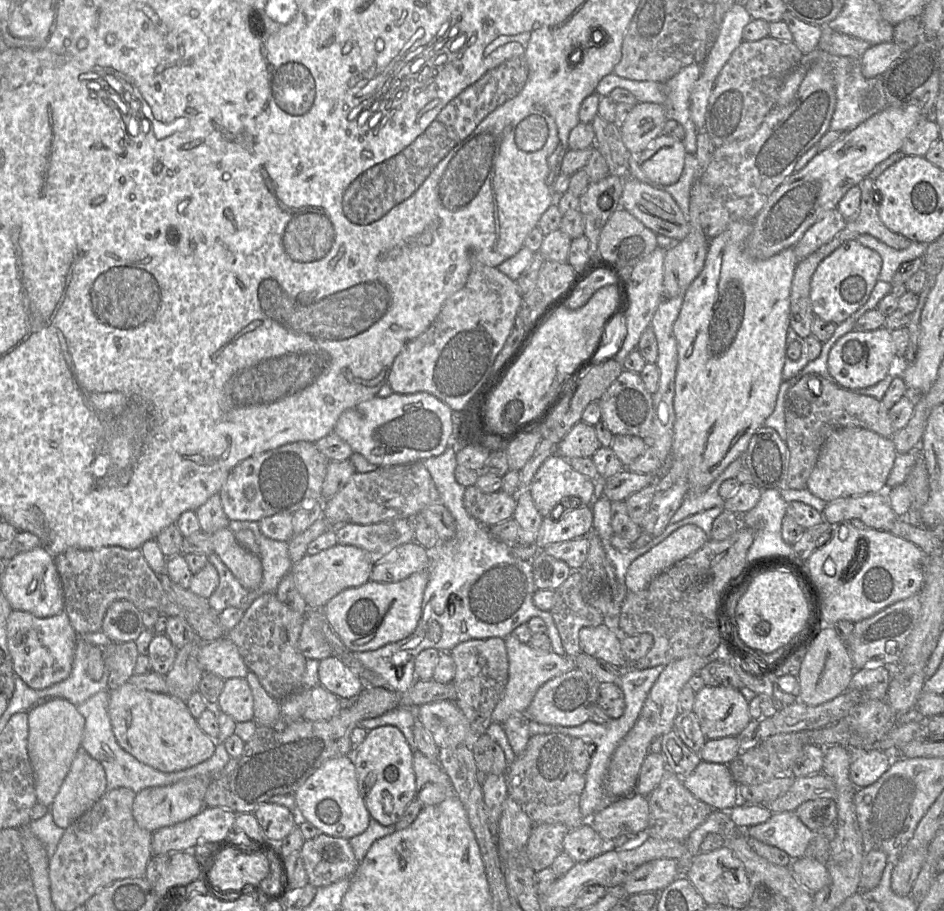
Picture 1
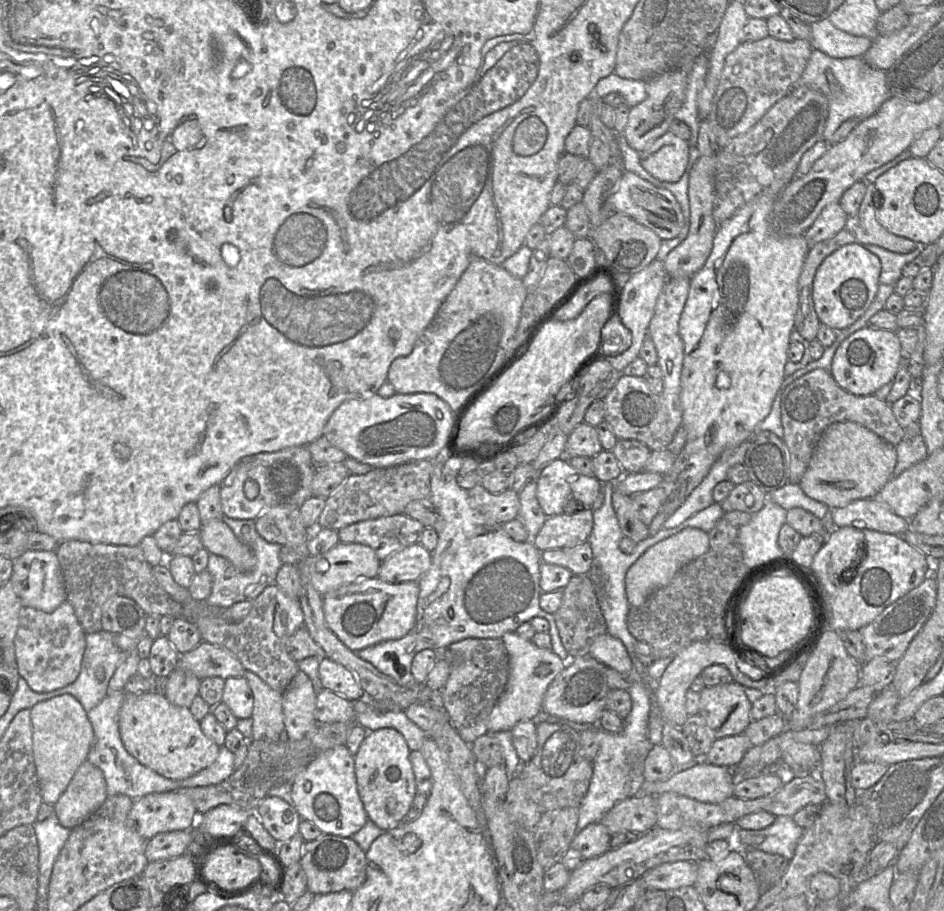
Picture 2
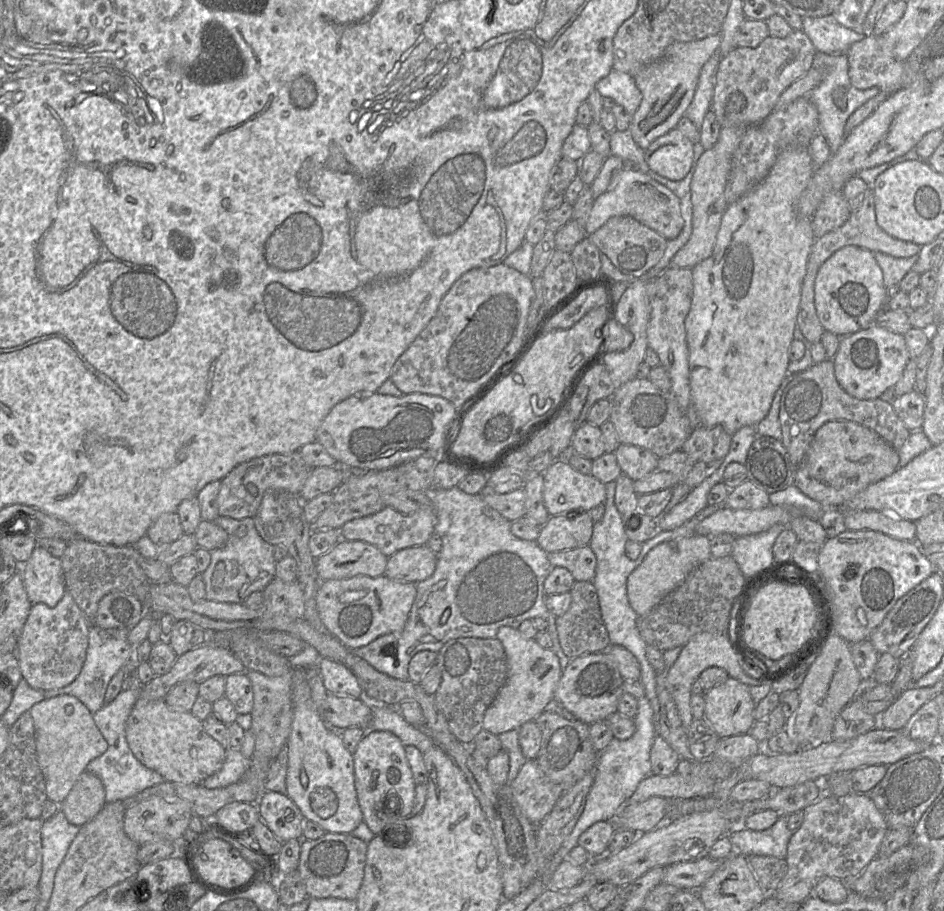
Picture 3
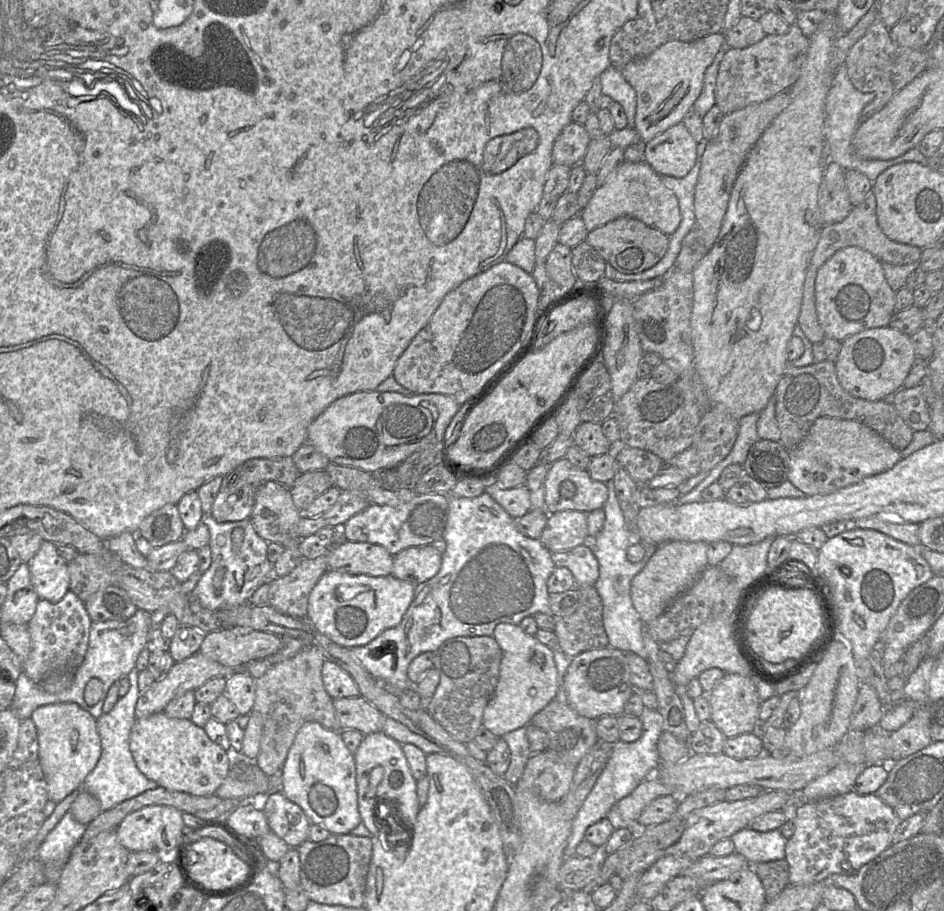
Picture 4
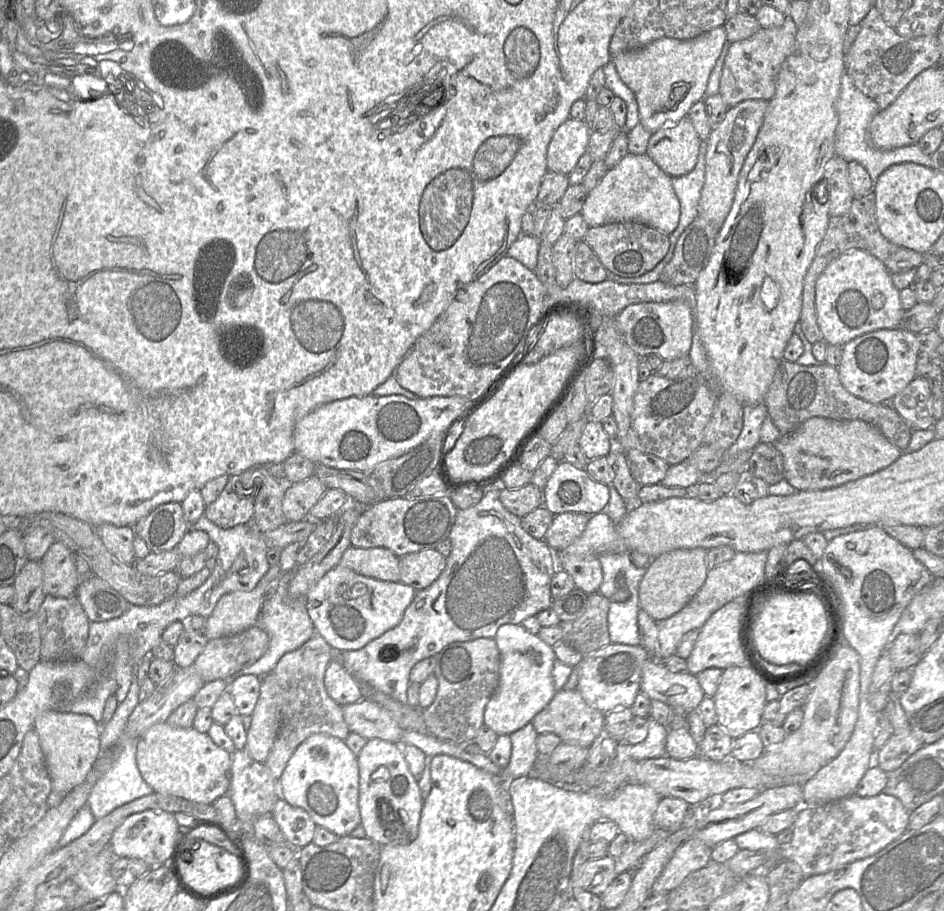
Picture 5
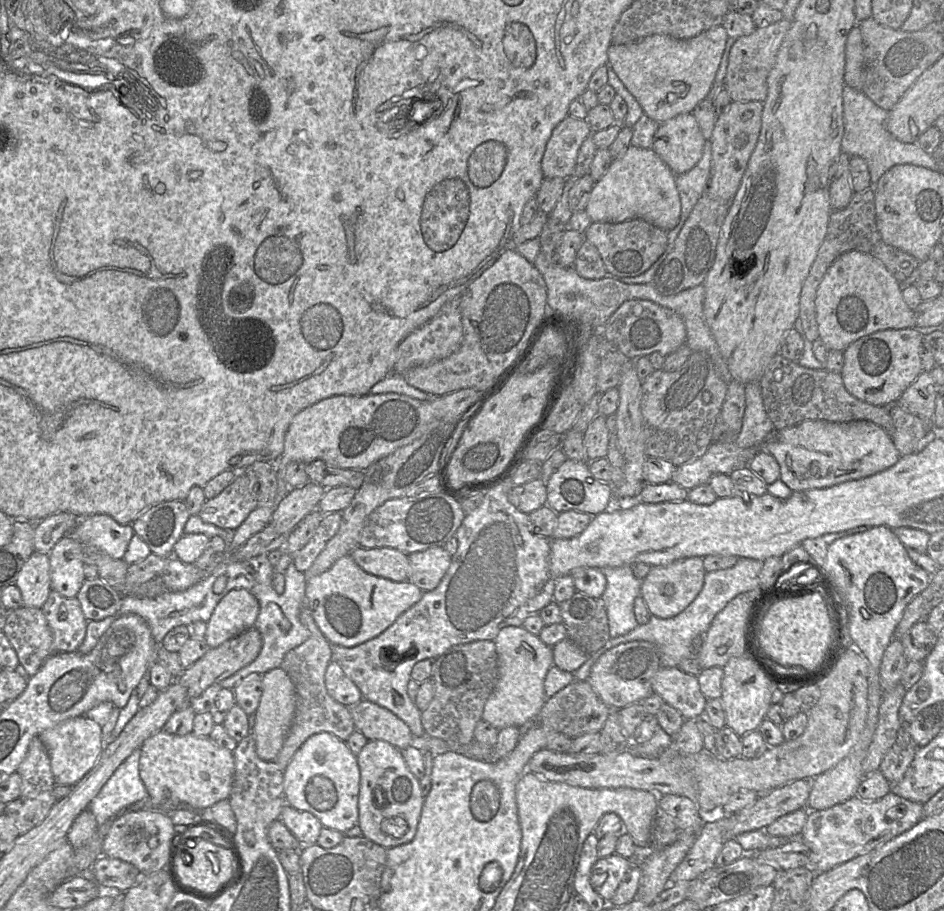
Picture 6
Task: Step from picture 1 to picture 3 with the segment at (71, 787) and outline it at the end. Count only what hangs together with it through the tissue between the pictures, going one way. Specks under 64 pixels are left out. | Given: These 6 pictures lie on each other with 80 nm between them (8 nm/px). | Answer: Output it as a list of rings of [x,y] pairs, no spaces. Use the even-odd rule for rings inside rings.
[[[84,771],[65,800],[59,804],[67,821],[81,827],[92,820],[105,805],[105,789],[96,775]]]

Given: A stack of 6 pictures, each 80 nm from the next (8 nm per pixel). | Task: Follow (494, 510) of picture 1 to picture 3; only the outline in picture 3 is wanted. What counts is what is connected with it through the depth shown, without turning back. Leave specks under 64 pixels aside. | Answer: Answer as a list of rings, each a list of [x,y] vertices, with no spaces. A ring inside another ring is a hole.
[[[486,485],[479,493],[484,501],[504,518],[514,522],[526,515],[526,494],[522,488],[505,494],[498,494]]]

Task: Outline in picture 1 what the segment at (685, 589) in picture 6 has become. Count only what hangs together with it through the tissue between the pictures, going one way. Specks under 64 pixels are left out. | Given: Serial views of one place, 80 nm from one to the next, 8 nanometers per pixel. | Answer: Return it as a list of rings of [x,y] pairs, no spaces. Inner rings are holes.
[[[694,524],[684,525],[631,563],[626,573],[628,592],[639,592],[676,562],[689,556],[708,541],[706,533]]]

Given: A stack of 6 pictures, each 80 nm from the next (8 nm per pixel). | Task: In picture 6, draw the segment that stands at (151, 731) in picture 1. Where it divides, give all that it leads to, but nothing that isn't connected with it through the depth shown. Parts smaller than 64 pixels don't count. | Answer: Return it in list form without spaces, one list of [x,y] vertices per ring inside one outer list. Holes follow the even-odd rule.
[[[160,730],[159,732],[155,733],[154,735],[146,739],[139,749],[140,749],[139,775],[141,781],[143,782],[148,792],[149,798],[152,799],[153,804],[184,804],[194,810],[207,810],[215,803],[229,798],[234,775],[233,752],[225,748],[218,747],[209,739],[209,737],[196,736],[193,734],[193,732],[187,735],[178,736],[169,734],[164,730]]]

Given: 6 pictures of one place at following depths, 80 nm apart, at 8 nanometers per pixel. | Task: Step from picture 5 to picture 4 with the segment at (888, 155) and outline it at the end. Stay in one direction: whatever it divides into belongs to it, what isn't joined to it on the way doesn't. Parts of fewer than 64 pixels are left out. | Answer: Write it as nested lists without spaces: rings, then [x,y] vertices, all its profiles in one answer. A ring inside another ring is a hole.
[[[843,63],[834,73],[831,87],[826,96],[824,121],[824,135],[829,148],[829,160],[837,163],[845,171],[854,169],[861,172],[872,183],[881,172],[893,165],[908,161],[927,164],[927,158],[916,147],[891,160],[862,159],[855,155],[851,145],[852,137],[861,122],[861,111],[874,97],[873,93],[860,92],[852,85]]]

